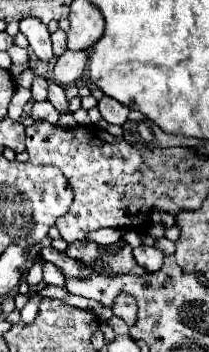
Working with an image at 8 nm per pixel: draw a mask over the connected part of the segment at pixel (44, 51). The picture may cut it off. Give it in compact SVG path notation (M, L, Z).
M25 17L19 21L21 33L27 37L29 47L41 61L51 61L53 58L51 35L47 25L37 17Z

